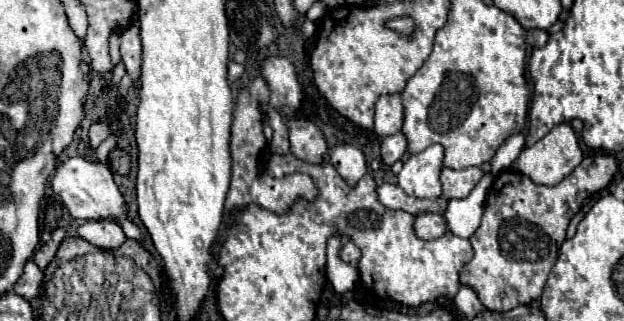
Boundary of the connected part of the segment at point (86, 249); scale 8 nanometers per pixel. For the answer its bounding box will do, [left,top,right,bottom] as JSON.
[46,236,98,278]

